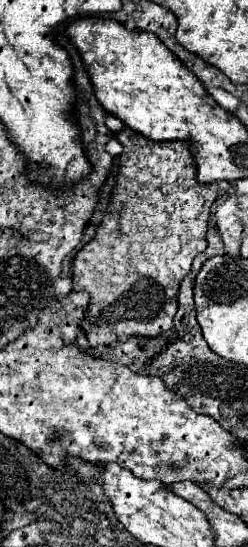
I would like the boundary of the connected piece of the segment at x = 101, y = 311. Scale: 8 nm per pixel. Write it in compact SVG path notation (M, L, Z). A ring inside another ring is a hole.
M124 127L120 133L116 133L116 139L124 145L122 155L120 155L120 169L118 169L118 179L116 179L116 187L112 191L112 203L108 207L108 213L104 215L102 225L98 227L96 237L84 245L78 255L74 257L74 265L72 265L72 291L88 291L90 293L90 307L86 313L86 319L82 323L88 343L92 347L102 347L102 345L112 345L116 341L124 341L128 337L156 337L164 331L168 331L172 327L172 319L176 315L178 309L178 287L180 281L190 273L192 267L192 259L202 253L206 249L206 231L208 231L208 219L210 219L210 207L218 197L218 183L206 185L206 183L198 183L196 181L196 163L194 157L190 153L190 143L188 141L150 141L144 135L136 133L130 127Z

